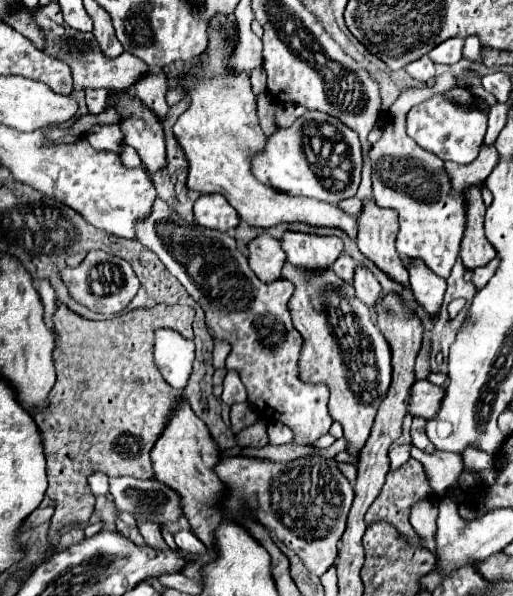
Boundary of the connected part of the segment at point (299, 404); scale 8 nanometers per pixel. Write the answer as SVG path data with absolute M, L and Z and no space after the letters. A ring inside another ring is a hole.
M156 199L152 213L138 223L138 241L146 249L154 251L166 265L166 269L184 285L188 295L200 303L200 307L206 313L206 327L212 339L230 343L232 351L226 359L226 369L238 371L242 383L246 385L248 401L258 411L270 411L270 419L288 425L294 431L298 445L310 445L320 435L326 435L332 425L332 417L328 413L328 387L308 385L298 379L298 355L302 347L302 337L294 329L288 311L288 301L294 293L294 285L284 279L278 279L274 283L262 283L248 267L248 259L238 251L236 241L232 237L220 231L200 227L198 223L188 223L180 219L178 213L172 211L168 203L162 199ZM222 319L228 319L230 323L234 323L234 327L228 331L226 327L222 327Z

